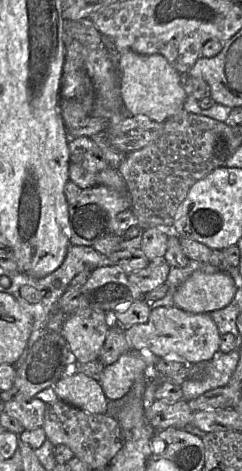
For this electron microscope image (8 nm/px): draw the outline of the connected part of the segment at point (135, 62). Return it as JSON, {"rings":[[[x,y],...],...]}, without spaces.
{"rings":[[[127,50],[120,55],[120,95],[129,115],[145,115],[156,122],[165,122],[184,110],[187,93],[182,86],[181,74],[161,54],[142,55]]]}

